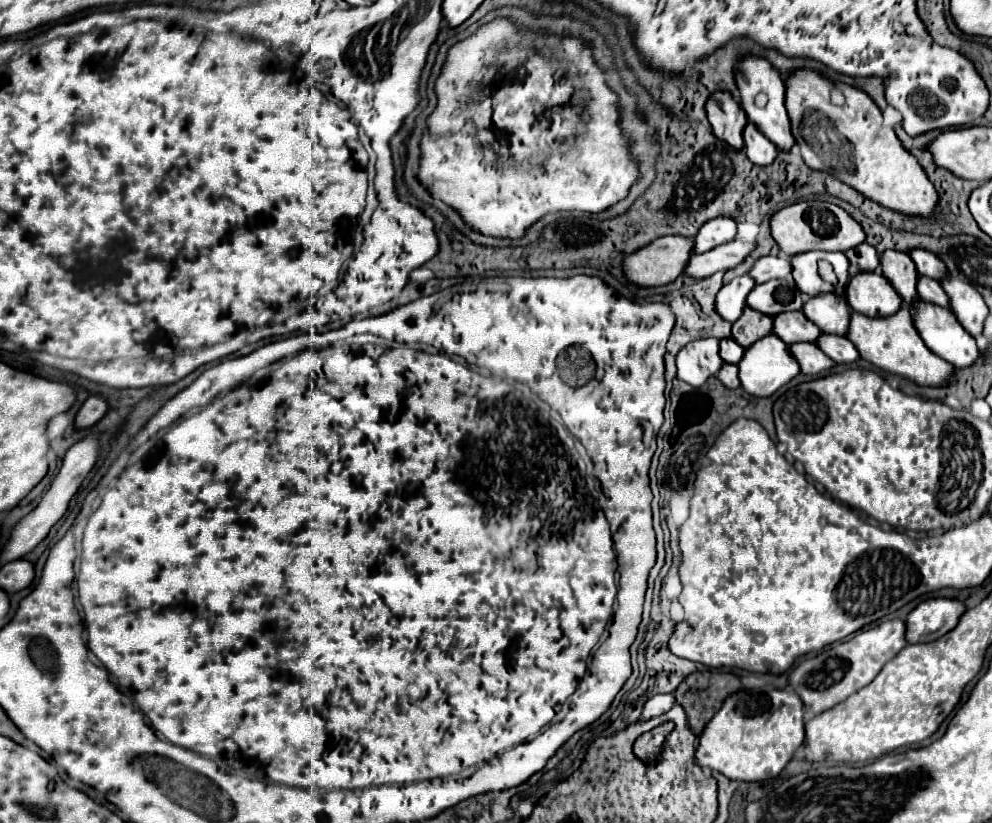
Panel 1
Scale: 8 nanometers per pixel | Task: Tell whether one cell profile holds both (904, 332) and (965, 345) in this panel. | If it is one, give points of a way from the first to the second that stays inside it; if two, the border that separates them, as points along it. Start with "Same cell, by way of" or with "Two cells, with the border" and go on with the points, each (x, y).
Two cells, with the border (908, 306), (914, 327), (923, 339), (925, 346), (939, 356), (939, 358), (943, 358), (950, 365), (953, 365), (954, 368)

